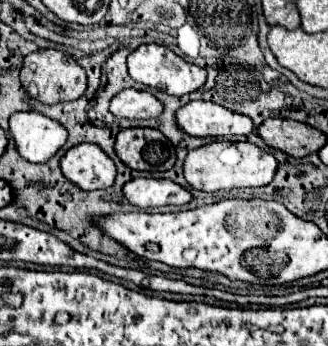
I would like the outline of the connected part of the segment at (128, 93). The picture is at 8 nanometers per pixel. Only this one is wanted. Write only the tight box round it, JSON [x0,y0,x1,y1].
[110,89,162,119]

